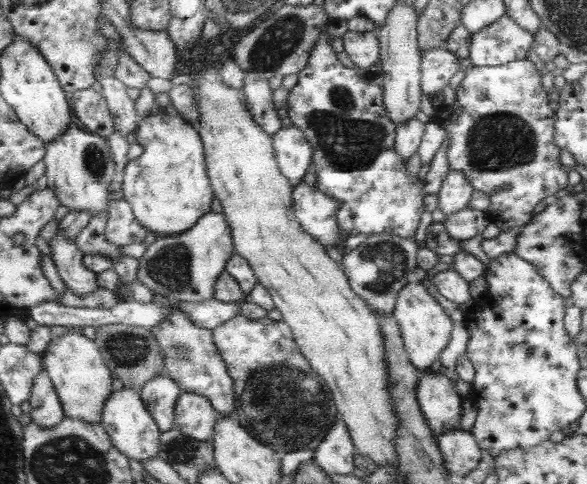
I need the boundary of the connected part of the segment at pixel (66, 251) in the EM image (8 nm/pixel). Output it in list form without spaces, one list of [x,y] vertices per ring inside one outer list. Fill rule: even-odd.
[[[58,232],[50,241],[50,246],[61,277],[69,289],[85,298],[89,294],[98,293],[100,290],[97,281],[99,273],[91,270],[84,263],[85,254],[79,248],[77,240],[71,240],[65,234]]]

